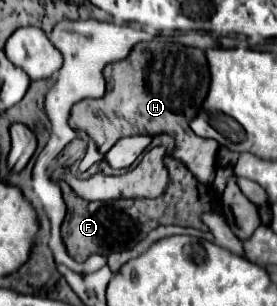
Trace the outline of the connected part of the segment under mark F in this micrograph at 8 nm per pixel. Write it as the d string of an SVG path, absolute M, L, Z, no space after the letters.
M160 135L154 139L154 145L164 145L166 147L166 165L170 169L170 185L166 189L164 195L160 195L158 199L120 199L120 201L102 201L102 203L88 203L84 199L80 199L80 205L68 205L68 217L62 223L62 239L68 247L68 253L76 259L76 261L86 261L90 255L100 253L100 255L110 255L110 251L114 251L114 233L116 233L116 253L124 251L132 245L136 245L138 241L142 241L152 229L160 227L160 225L184 225L190 227L194 225L194 229L202 229L208 231L208 227L202 223L202 215L208 211L214 211L214 207L218 205L218 195L214 197L214 187L210 185L202 185L198 183L198 179L190 173L190 169L186 169L186 165L182 161L176 161L172 157L172 149L174 149L174 139L170 135Z

